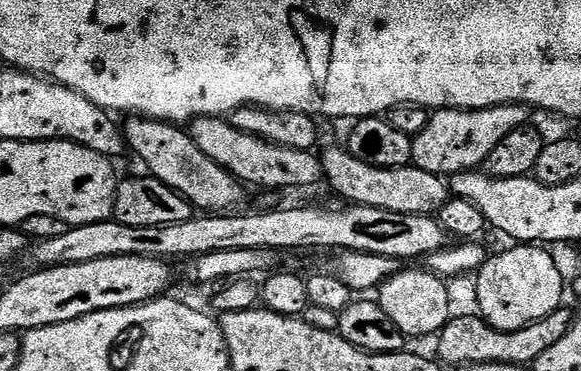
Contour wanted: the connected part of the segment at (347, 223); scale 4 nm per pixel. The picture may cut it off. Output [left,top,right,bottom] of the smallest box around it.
[31,206,446,268]

